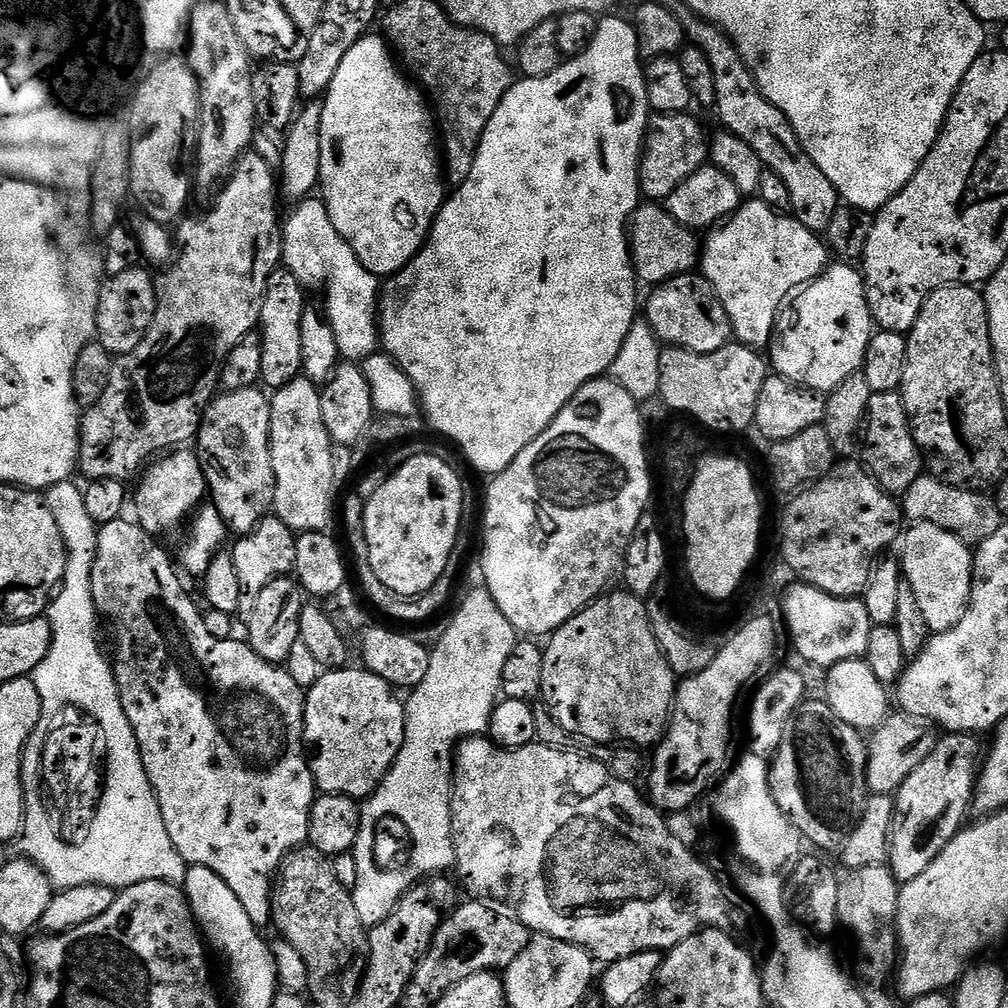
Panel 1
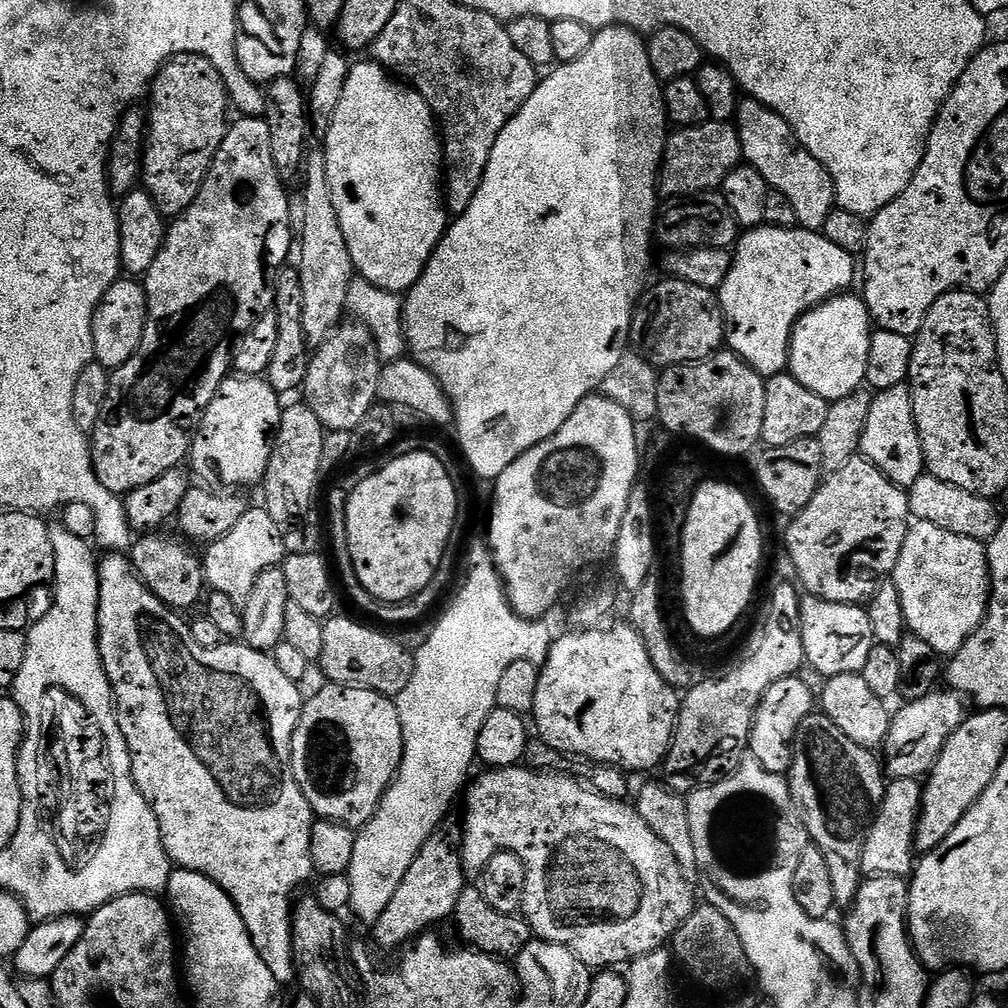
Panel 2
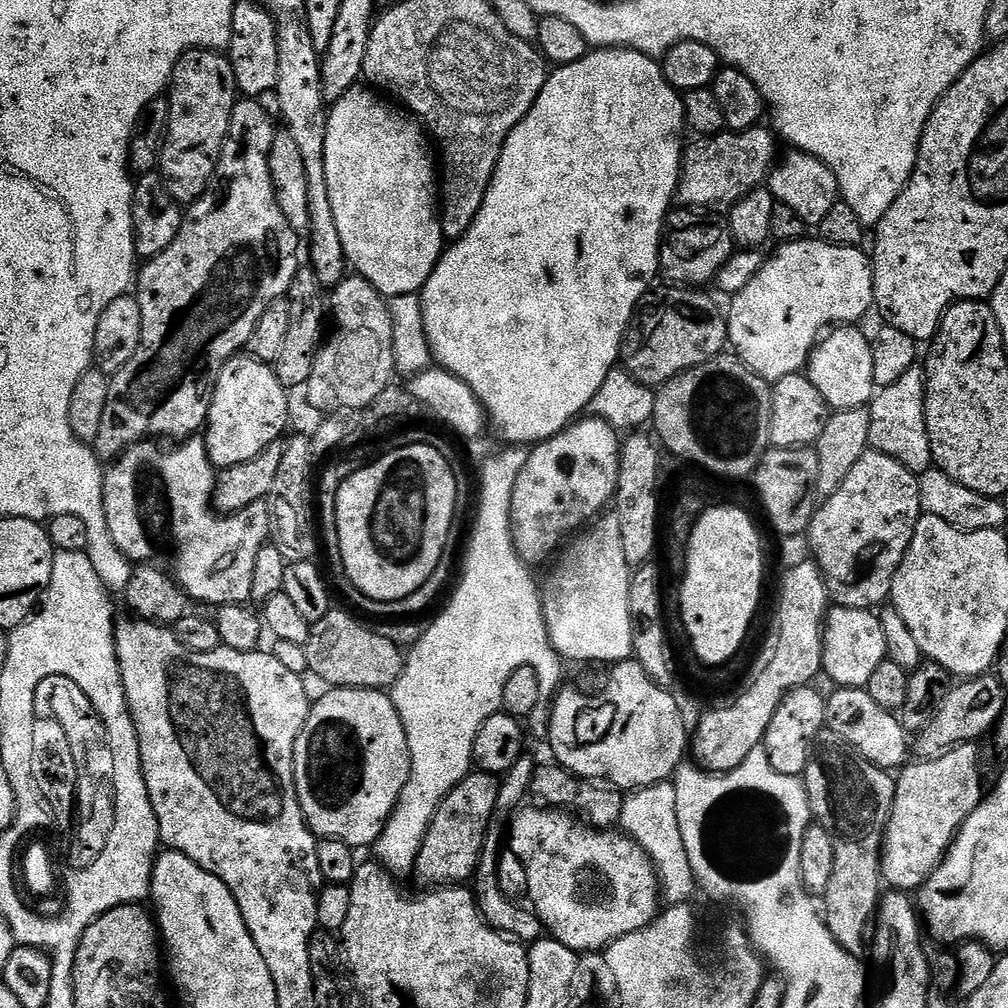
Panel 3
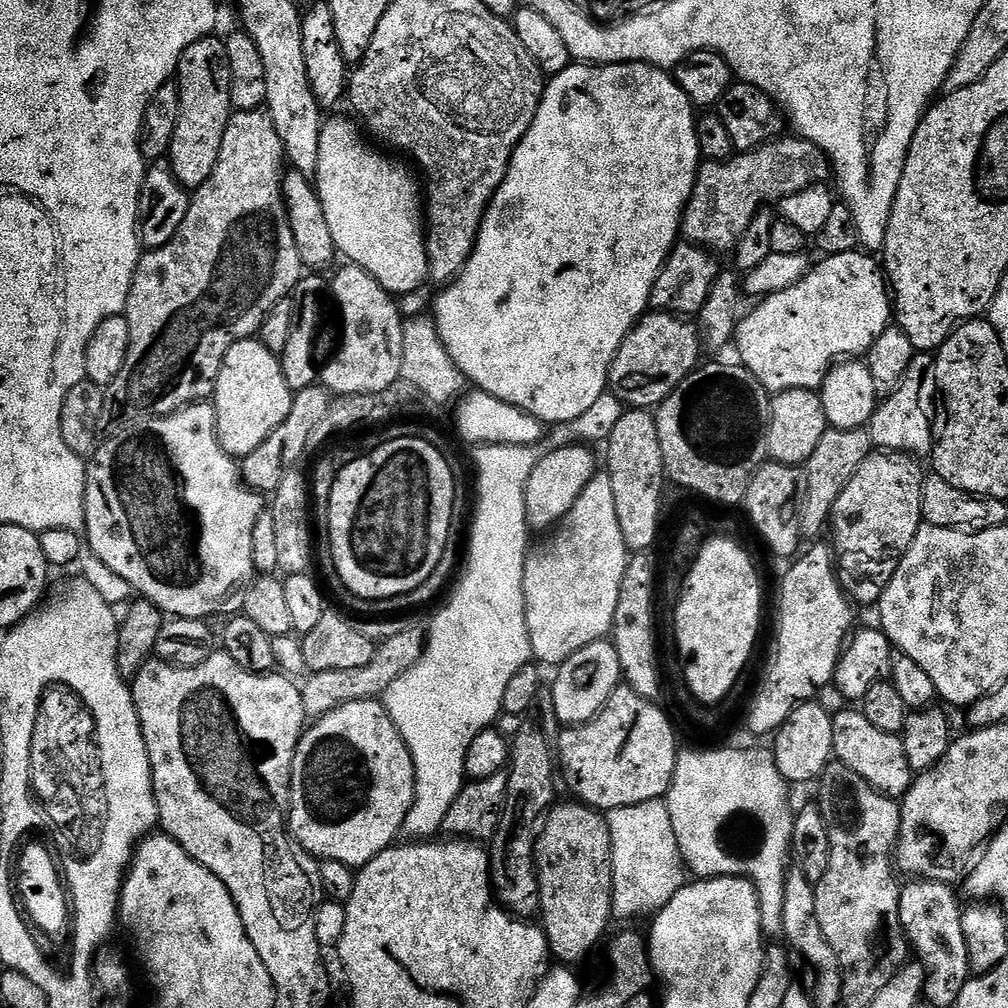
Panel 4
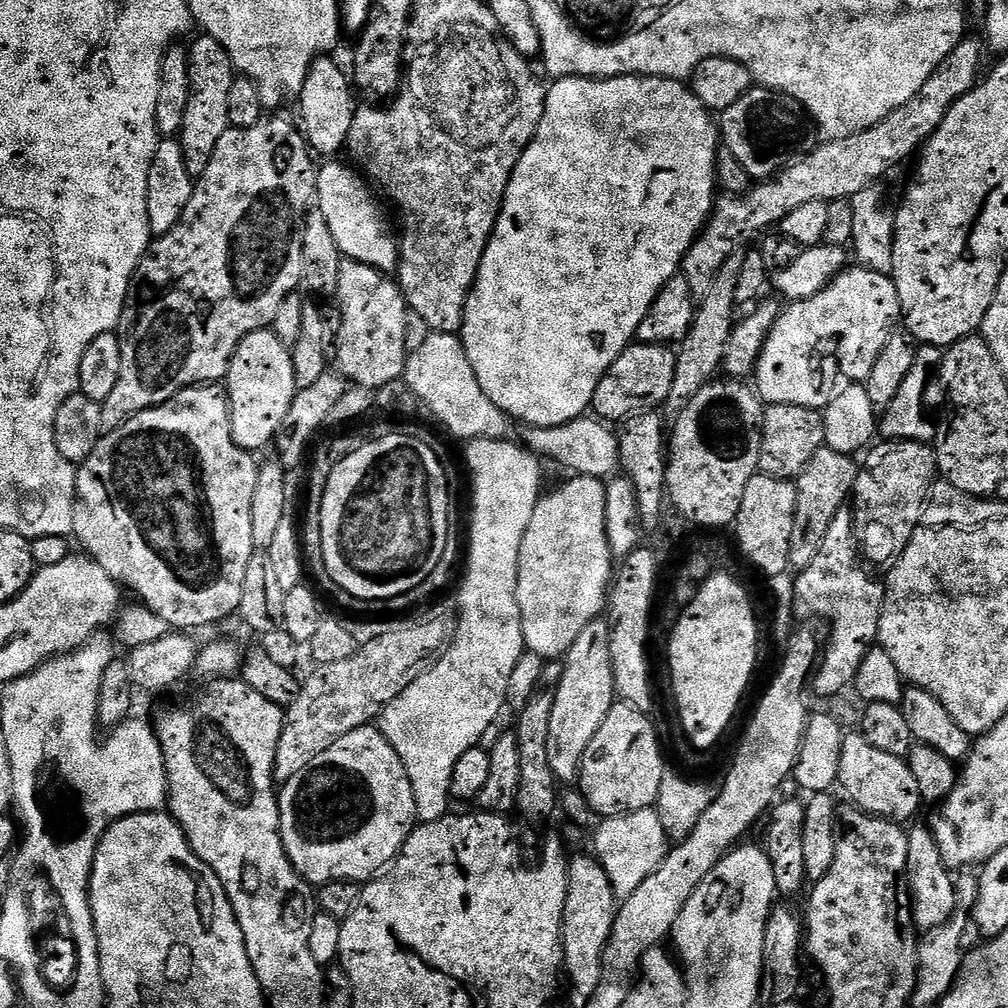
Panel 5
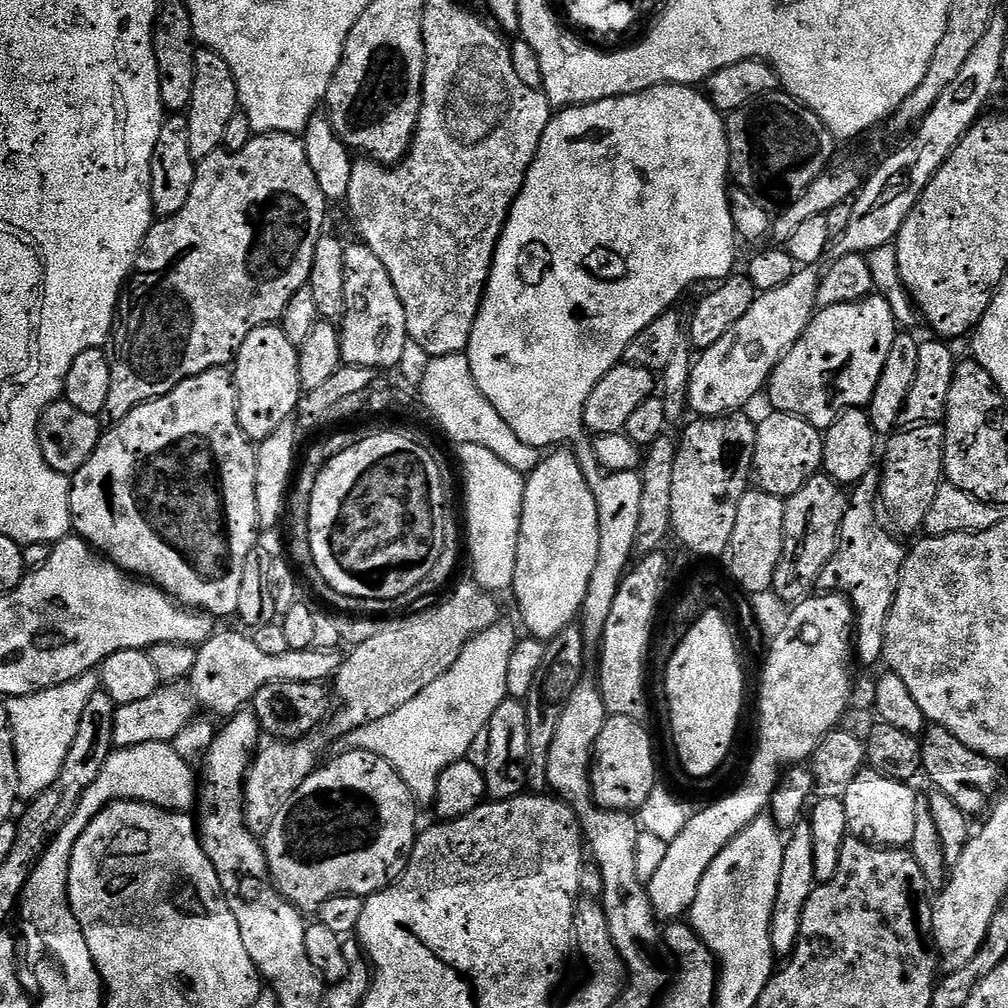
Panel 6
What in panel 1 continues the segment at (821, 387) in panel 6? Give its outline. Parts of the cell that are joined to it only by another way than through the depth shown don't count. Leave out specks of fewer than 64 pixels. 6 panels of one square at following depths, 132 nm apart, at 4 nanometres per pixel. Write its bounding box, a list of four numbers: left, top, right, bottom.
[702,199,830,346]

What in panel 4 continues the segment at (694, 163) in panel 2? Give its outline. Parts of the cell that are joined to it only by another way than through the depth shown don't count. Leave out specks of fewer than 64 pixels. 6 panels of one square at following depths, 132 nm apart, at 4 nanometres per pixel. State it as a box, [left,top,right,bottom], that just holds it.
[682,138,830,254]

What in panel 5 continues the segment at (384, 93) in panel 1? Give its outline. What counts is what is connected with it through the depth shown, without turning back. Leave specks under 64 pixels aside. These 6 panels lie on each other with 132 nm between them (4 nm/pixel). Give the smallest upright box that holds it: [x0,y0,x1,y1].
[315,162,400,274]

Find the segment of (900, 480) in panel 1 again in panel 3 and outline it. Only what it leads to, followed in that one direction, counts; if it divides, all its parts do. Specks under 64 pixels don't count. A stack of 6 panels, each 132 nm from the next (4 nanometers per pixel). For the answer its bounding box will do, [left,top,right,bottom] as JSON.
[868,366,933,473]

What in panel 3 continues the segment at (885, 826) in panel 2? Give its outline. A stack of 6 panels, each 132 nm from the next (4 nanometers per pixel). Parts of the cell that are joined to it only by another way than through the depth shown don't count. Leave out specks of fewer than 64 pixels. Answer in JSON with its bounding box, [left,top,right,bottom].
[880,743,986,893]

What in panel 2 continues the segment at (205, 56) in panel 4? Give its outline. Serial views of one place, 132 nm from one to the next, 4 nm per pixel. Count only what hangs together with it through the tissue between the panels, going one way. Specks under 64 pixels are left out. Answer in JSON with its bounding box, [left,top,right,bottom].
[142,54,230,218]

